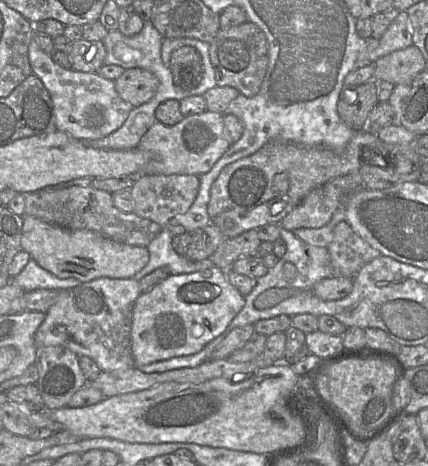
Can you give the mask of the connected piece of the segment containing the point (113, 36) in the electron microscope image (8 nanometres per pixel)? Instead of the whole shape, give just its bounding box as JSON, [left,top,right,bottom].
[102,27,148,70]

